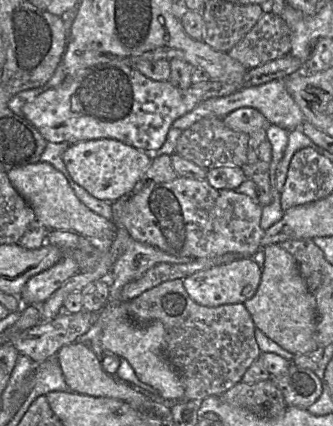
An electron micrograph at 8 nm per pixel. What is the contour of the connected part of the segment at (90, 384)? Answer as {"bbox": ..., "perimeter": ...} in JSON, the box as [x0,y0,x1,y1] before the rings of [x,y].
{"bbox":[56,343,147,406],"perimeter":[[[72,343],[63,346],[56,354],[64,379],[70,391],[95,397],[120,399],[131,406],[142,404],[147,396],[136,391],[131,384],[107,374],[101,365],[101,359],[86,345]]]}

